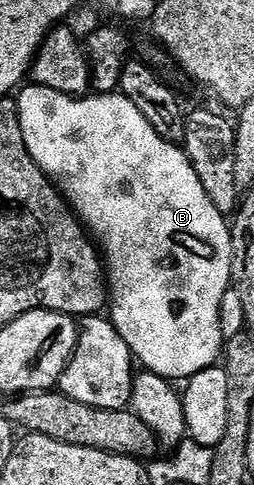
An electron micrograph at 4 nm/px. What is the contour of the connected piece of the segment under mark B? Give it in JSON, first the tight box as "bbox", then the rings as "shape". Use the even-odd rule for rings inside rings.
{"bbox":[16,83,232,379],"shape":[[[26,83],[17,90],[16,104],[20,131],[24,135],[24,143],[28,155],[43,173],[50,178],[75,217],[82,222],[87,234],[96,242],[100,256],[104,262],[104,276],[108,282],[108,317],[113,321],[116,331],[129,347],[133,360],[143,370],[155,373],[167,379],[195,377],[200,371],[215,368],[216,362],[223,356],[224,338],[220,327],[220,303],[224,295],[231,292],[230,272],[232,271],[232,239],[227,218],[215,207],[212,199],[204,191],[192,163],[185,152],[175,142],[165,141],[162,136],[136,111],[133,103],[122,96],[121,92],[99,93],[85,97],[69,97],[60,91],[52,91],[48,87],[40,87]]]}

